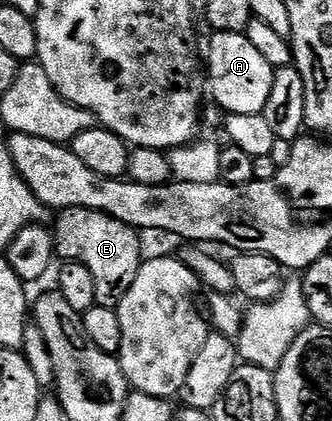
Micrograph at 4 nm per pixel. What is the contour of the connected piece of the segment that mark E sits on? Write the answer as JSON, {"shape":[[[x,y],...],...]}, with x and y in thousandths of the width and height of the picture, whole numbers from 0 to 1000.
{"shape":[[[196,496],[172,515],[181,518],[163,542],[166,608],[193,625],[247,625],[283,660],[292,724],[346,734],[422,641],[425,556],[398,537],[280,496]]]}

